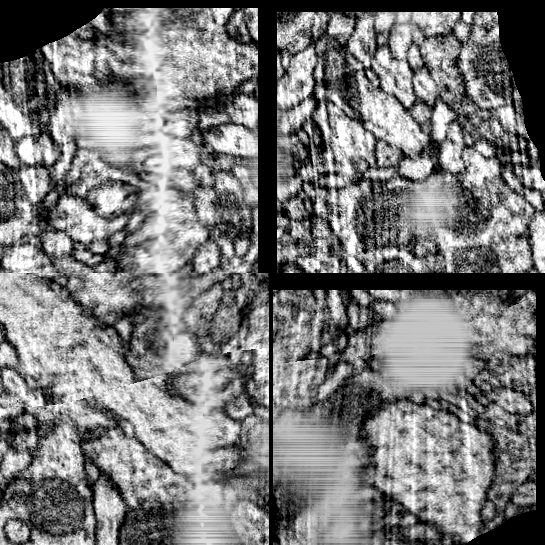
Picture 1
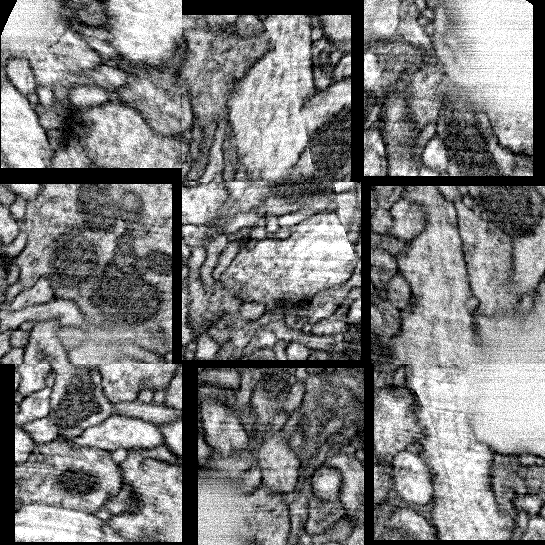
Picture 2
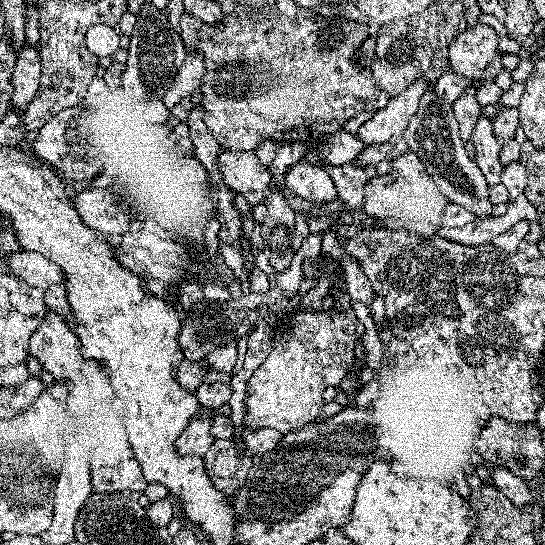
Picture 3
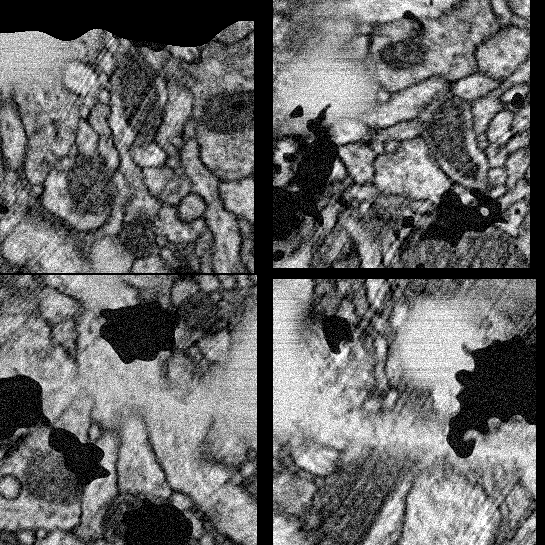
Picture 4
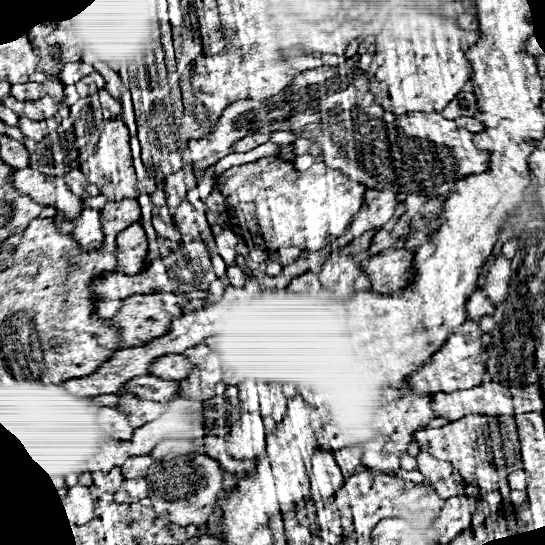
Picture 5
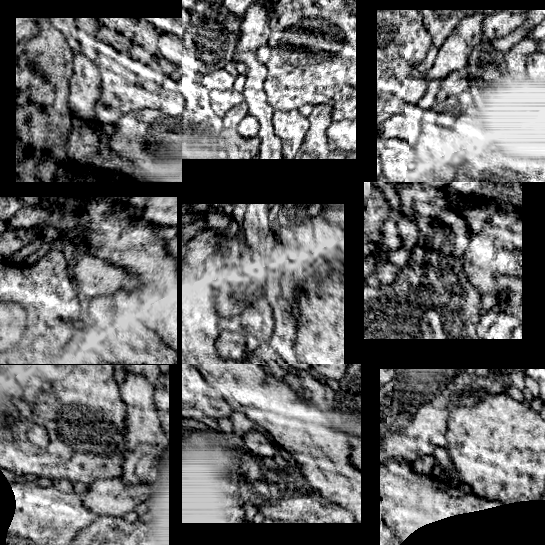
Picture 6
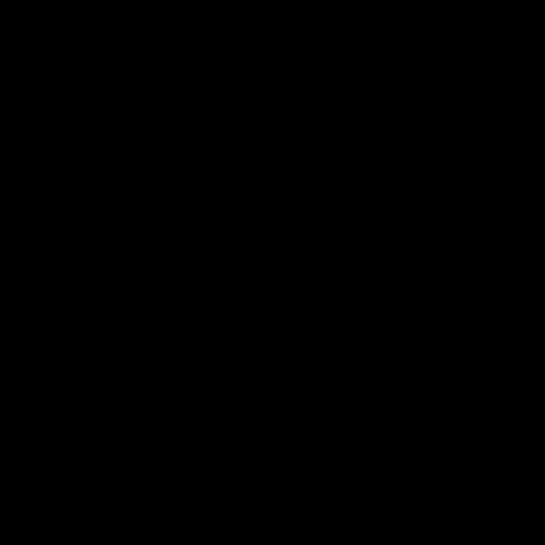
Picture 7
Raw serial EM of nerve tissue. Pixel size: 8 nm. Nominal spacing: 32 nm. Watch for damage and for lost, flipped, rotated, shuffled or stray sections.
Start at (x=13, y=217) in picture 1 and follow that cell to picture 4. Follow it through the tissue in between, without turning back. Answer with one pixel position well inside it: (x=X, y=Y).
(x=82, y=193)

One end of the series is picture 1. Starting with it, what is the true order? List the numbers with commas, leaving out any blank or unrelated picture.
1, 2, 3, 4, 5, 6

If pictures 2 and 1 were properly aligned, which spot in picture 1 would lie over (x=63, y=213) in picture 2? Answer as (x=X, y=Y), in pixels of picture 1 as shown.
(x=500, y=235)

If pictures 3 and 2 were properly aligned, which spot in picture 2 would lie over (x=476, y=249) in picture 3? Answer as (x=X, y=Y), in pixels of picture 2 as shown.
(x=70, y=296)

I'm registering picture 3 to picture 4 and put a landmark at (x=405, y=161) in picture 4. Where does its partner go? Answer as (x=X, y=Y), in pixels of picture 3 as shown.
(x=398, y=183)

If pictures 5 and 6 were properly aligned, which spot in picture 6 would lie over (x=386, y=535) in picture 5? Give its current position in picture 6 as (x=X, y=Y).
(x=10, y=315)

